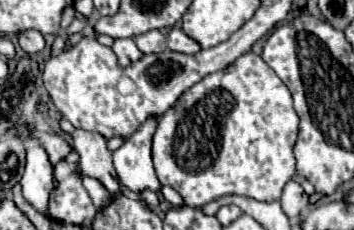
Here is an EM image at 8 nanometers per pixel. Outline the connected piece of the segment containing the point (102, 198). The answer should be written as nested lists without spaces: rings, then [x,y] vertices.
[[[81,178],[83,180],[83,186],[87,188],[89,196],[93,198],[93,204],[97,206],[97,210],[101,210],[101,206],[105,206],[105,202],[109,202],[111,194],[101,186],[101,182],[93,180],[93,178]]]

